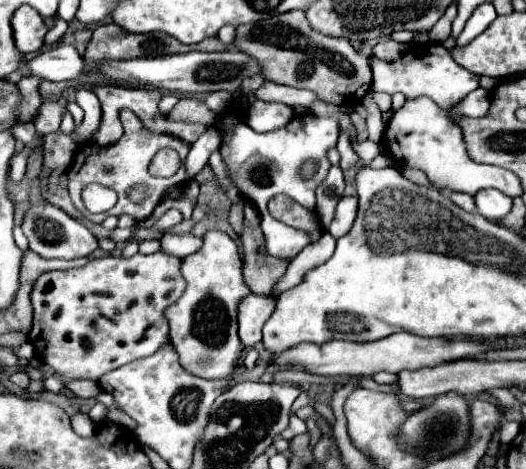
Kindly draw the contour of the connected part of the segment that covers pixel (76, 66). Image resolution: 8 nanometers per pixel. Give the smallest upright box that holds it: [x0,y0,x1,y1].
[25,44,83,80]

